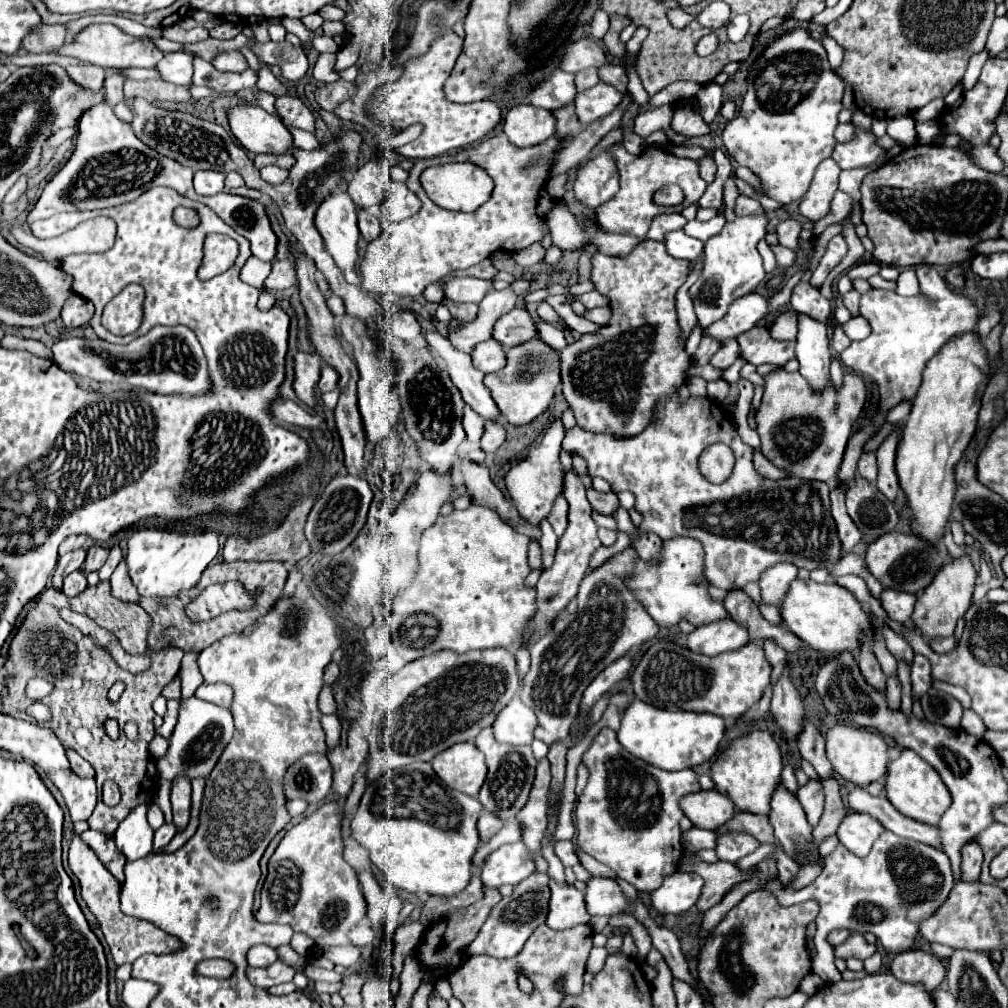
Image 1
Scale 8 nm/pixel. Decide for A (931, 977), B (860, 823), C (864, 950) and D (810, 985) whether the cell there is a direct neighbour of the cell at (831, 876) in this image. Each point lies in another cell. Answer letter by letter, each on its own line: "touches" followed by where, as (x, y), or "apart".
A: touches (904, 950)
B: touches (868, 852)
C: touches (857, 931)
D: touches (819, 976)

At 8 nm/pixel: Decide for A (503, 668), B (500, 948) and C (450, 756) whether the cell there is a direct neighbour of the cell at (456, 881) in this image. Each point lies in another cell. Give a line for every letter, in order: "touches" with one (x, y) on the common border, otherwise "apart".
A: touches (400, 768)
B: apart
C: touches (447, 785)

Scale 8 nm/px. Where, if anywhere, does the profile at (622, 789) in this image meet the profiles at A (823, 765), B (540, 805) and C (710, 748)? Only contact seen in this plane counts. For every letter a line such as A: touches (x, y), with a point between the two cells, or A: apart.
A: apart
B: apart
C: touches (646, 761)

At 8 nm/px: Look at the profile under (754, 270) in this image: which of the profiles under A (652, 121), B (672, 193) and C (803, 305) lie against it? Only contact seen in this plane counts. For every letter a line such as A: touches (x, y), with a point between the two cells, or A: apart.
A: apart
B: apart
C: apart

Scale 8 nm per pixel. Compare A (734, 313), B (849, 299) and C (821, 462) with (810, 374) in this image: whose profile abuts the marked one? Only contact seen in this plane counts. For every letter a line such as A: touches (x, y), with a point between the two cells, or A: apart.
A: apart
B: apart
C: touches (810, 384)

